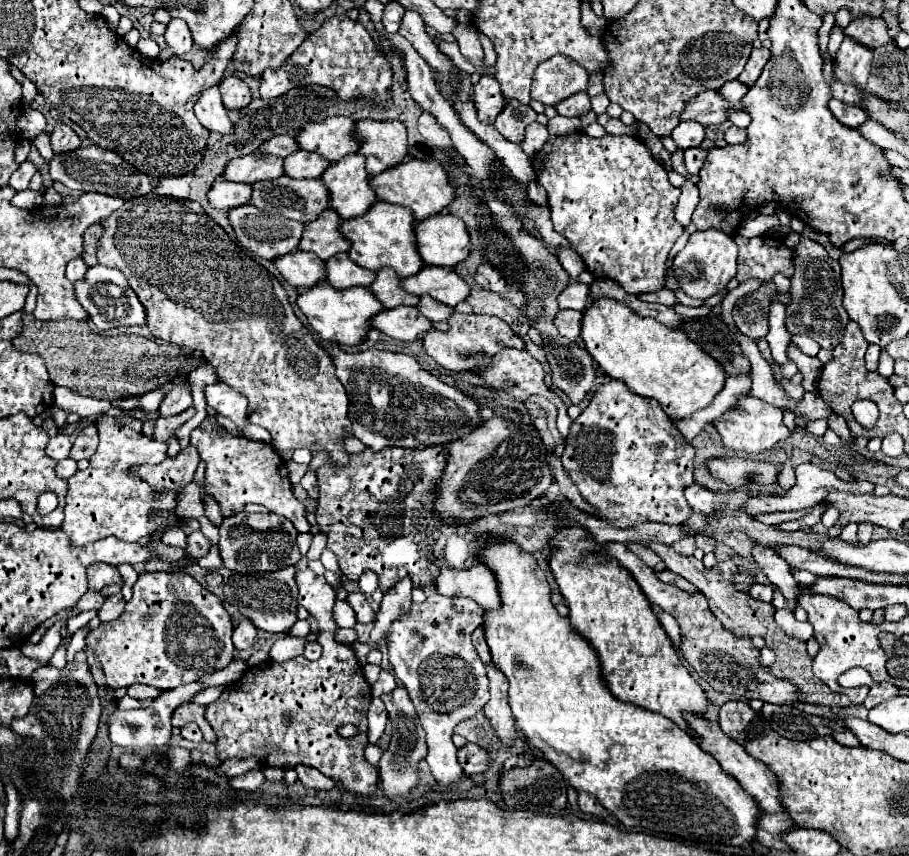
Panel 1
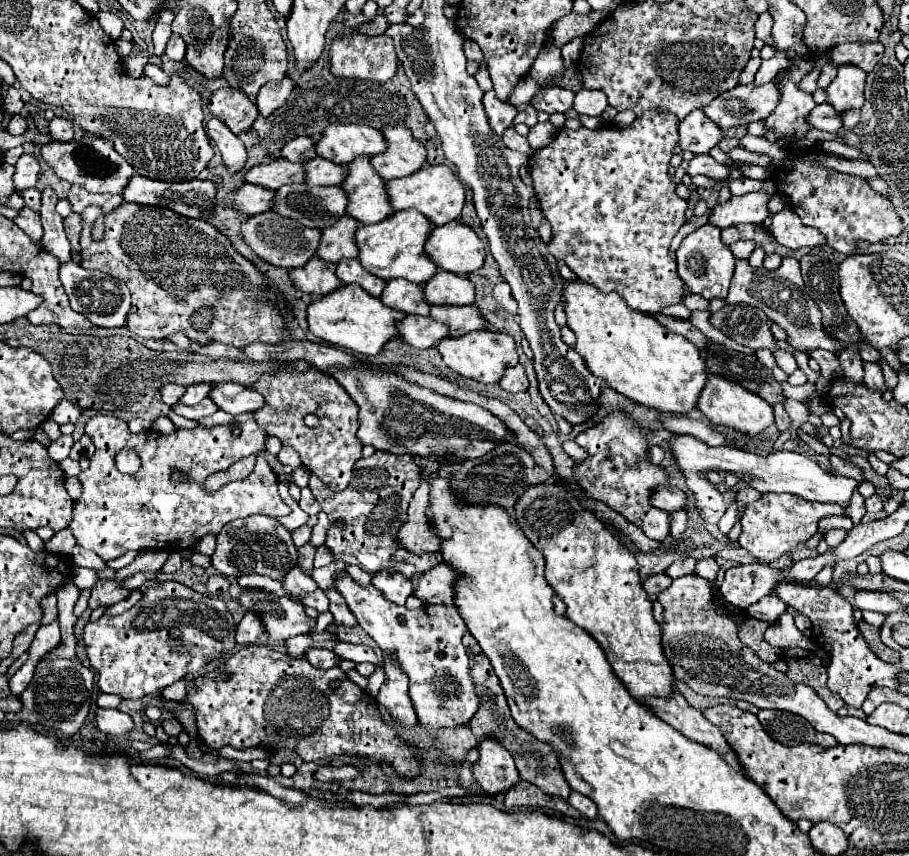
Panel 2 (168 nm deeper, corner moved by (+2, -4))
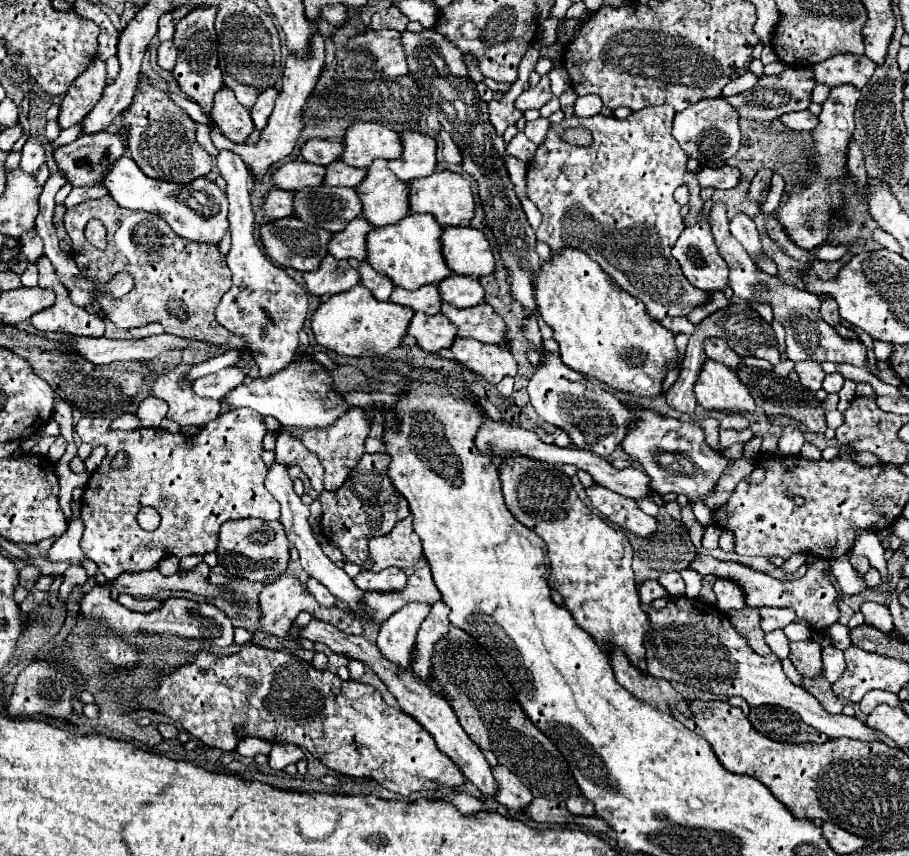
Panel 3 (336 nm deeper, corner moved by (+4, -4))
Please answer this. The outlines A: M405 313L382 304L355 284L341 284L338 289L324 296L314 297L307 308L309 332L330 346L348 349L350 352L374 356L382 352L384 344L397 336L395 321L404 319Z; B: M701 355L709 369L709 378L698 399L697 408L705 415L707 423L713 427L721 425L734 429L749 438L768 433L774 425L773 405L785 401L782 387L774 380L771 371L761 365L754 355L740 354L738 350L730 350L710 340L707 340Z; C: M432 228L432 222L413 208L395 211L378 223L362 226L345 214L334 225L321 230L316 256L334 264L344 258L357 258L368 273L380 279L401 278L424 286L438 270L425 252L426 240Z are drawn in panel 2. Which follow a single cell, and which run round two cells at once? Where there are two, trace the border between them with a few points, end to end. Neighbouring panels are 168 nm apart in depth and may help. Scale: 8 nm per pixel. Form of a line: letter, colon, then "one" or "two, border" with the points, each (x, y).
A: one
B: two, border (709, 374), (713, 373), (722, 376), (741, 385), (763, 398), (772, 406)
C: two, border (359, 226), (354, 233), (354, 241), (358, 249), (357, 258)

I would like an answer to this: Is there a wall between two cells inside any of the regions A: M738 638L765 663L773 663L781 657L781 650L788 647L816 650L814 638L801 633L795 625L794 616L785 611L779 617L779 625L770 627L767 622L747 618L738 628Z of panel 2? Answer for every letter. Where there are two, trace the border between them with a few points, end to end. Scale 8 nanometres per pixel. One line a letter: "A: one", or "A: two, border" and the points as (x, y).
A: two, border (769, 626), (762, 637), (772, 646), (781, 649)

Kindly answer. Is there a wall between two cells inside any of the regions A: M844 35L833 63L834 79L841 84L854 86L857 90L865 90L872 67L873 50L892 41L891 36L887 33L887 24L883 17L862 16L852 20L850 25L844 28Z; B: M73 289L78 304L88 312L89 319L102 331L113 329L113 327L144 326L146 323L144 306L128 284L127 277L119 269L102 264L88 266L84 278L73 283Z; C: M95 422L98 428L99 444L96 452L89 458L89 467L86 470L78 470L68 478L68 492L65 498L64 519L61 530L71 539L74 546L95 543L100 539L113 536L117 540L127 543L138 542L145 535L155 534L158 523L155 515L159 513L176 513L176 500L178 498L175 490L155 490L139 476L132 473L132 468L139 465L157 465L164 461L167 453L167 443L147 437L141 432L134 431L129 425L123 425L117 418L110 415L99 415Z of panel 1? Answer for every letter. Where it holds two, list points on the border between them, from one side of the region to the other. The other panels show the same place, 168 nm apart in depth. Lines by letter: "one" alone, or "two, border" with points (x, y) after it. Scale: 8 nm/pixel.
A: two, border (845, 36), (859, 43), (872, 50)
B: one
C: one

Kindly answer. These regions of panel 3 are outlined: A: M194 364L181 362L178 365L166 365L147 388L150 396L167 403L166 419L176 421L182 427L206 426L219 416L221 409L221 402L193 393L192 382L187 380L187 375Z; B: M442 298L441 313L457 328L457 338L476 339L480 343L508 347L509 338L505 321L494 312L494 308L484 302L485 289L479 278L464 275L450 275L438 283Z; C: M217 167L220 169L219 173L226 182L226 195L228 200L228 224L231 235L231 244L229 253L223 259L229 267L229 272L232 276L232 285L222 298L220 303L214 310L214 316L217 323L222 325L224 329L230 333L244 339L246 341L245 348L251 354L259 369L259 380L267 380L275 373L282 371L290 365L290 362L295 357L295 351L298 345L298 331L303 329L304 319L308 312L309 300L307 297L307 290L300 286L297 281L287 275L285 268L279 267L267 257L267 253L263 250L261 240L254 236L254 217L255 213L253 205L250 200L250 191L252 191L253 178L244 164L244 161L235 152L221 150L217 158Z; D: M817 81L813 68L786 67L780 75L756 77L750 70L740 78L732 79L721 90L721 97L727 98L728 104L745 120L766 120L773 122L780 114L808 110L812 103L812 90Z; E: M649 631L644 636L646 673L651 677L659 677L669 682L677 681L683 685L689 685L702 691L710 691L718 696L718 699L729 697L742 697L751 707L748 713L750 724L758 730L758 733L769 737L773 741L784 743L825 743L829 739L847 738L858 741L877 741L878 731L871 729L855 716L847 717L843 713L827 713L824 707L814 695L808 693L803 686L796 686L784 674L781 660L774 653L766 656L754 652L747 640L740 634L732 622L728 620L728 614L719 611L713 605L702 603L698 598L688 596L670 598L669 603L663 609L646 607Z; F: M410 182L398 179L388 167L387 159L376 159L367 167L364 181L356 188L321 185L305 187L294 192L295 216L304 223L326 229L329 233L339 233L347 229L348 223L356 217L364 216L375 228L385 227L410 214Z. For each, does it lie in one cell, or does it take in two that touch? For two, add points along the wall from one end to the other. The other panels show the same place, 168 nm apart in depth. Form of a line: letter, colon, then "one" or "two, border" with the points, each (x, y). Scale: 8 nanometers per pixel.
A: one
B: two, border (483, 302), (467, 307), (457, 307), (448, 302), (443, 303)
C: one
D: two, border (759, 77), (749, 89), (726, 97)
E: two, border (751, 708), (761, 704), (784, 706), (793, 710), (810, 726), (820, 730), (829, 738)
F: two, border (355, 188), (362, 206), (363, 215)

